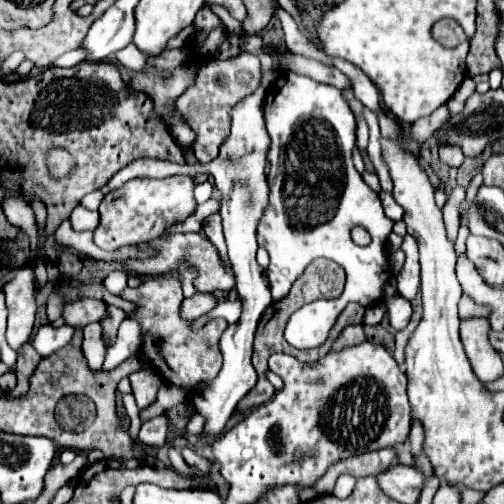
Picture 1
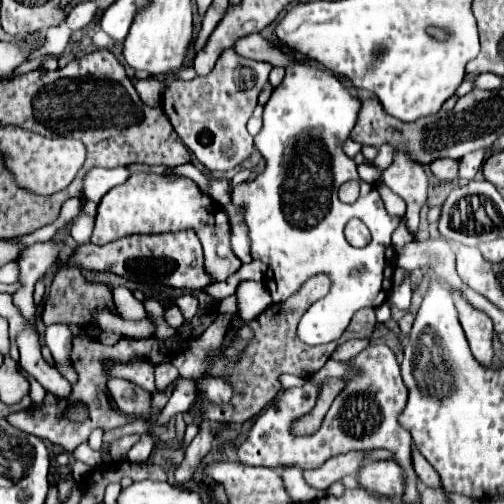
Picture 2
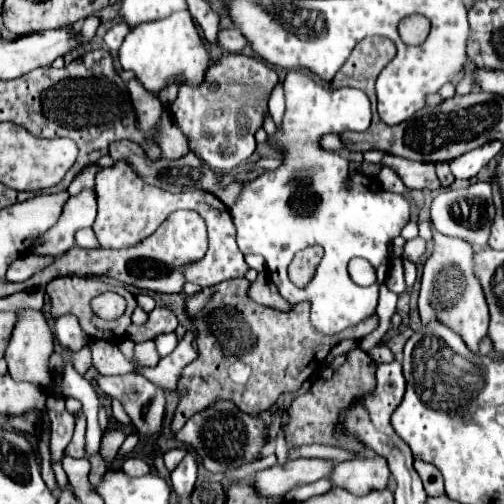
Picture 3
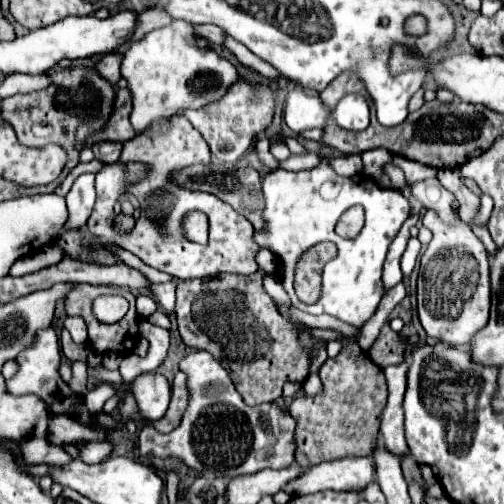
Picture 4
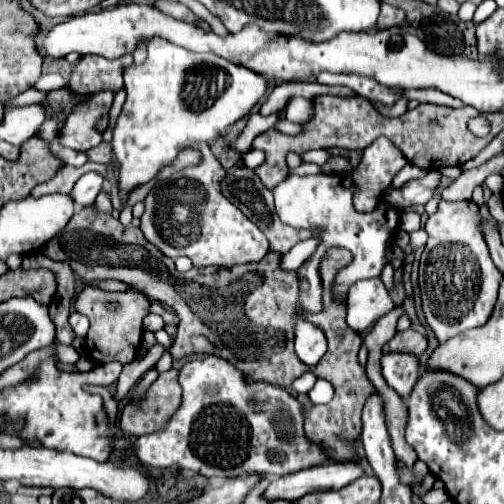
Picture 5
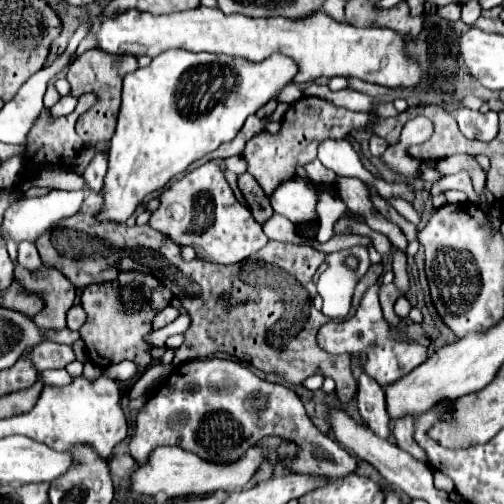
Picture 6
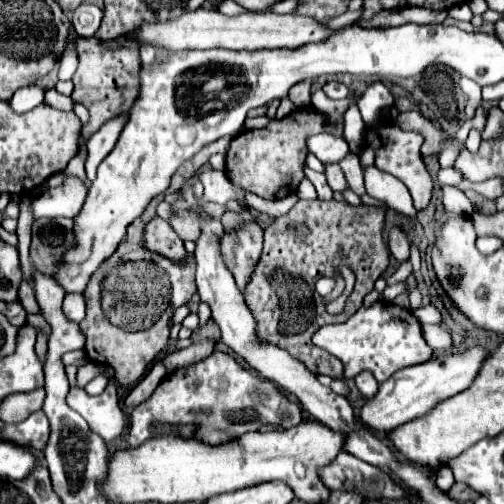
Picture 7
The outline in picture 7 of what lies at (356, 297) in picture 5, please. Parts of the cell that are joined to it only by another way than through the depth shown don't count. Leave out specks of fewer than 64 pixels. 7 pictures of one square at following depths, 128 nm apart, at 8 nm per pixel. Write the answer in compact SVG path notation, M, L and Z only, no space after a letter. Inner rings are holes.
M376 302L368 308L362 306L354 316L350 316L348 322L322 326L312 336L312 342L344 364L346 378L354 378L368 370L378 382L384 382L394 372L432 358L432 348L426 344L416 316L410 314L410 310L394 306L392 302Z

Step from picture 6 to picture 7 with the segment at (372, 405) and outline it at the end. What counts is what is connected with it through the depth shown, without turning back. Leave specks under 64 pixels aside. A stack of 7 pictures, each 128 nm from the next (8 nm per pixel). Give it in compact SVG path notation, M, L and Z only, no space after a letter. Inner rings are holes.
M362 372L356 376L356 386L360 390L360 394L366 398L366 400L372 400L372 396L378 392L378 382L374 380L372 374L368 372Z

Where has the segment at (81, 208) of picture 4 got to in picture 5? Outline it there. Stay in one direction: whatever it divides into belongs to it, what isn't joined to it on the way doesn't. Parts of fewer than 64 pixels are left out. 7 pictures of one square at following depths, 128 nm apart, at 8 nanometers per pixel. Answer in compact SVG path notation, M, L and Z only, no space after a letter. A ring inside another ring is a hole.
M88 172L84 174L76 184L74 184L74 190L70 192L74 204L78 208L86 208L86 206L92 206L98 192L102 190L102 176L98 172Z

